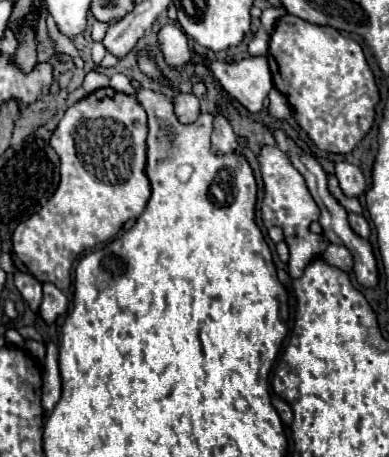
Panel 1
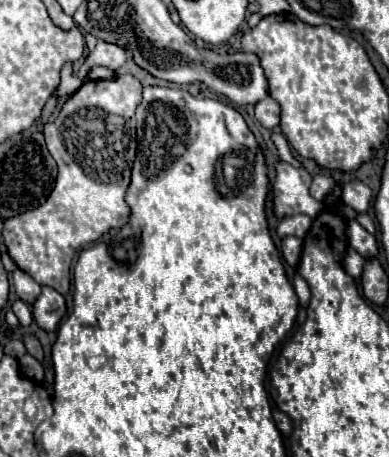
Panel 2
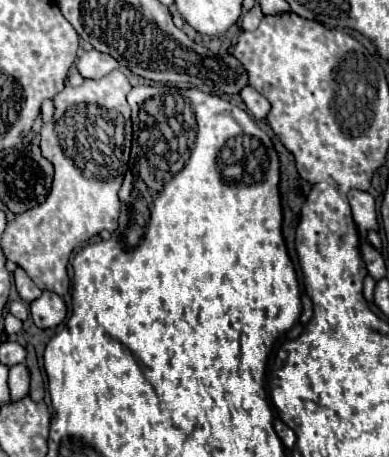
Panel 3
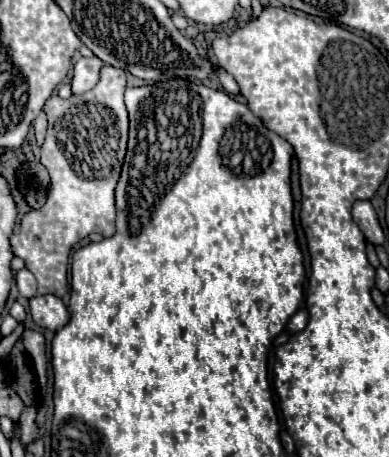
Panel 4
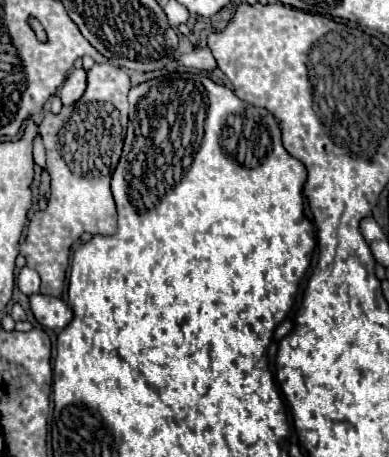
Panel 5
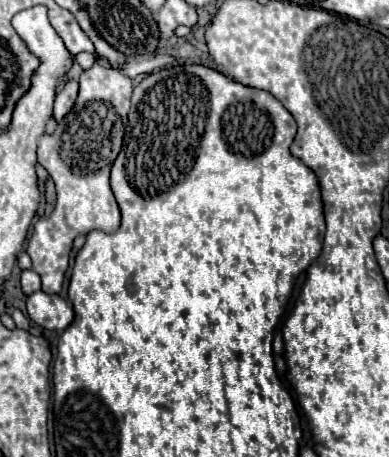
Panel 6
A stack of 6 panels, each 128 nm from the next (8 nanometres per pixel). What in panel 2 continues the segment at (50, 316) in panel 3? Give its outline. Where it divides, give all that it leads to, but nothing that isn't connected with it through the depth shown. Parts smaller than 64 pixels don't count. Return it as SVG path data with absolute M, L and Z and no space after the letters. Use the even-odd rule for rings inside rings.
M42 286L42 294L34 304L34 320L46 332L55 332L66 314L66 302L60 292L50 286Z

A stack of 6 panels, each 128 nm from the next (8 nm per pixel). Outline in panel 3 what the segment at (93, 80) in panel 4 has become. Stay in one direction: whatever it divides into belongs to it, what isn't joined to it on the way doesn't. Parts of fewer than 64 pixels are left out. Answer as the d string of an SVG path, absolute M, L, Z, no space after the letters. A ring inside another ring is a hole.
M90 50L90 52L84 52L80 58L78 58L78 72L84 76L84 78L100 78L100 76L106 76L108 72L116 70L118 68L118 62L104 54L104 52L98 52L98 50Z

